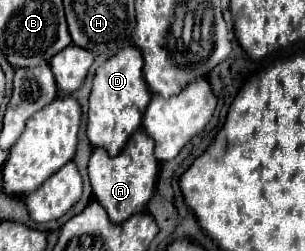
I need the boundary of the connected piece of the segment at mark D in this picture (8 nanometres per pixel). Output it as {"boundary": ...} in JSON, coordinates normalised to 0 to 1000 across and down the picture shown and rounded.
{"boundary":[[[413,183],[315,279],[282,494],[282,542],[295,574],[348,590],[361,622],[380,622],[407,590],[426,534],[459,510],[485,406],[492,359],[466,303],[466,207],[446,183]]]}

